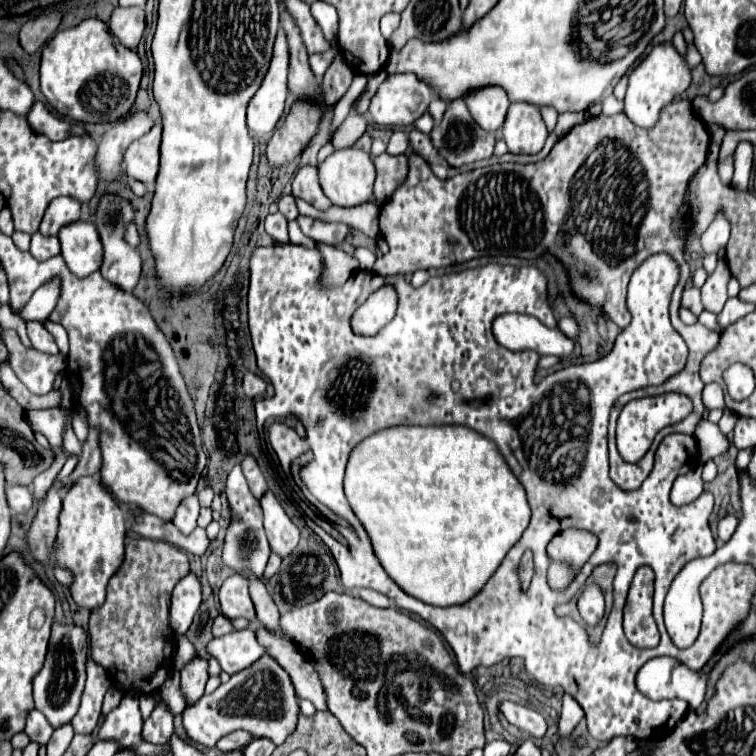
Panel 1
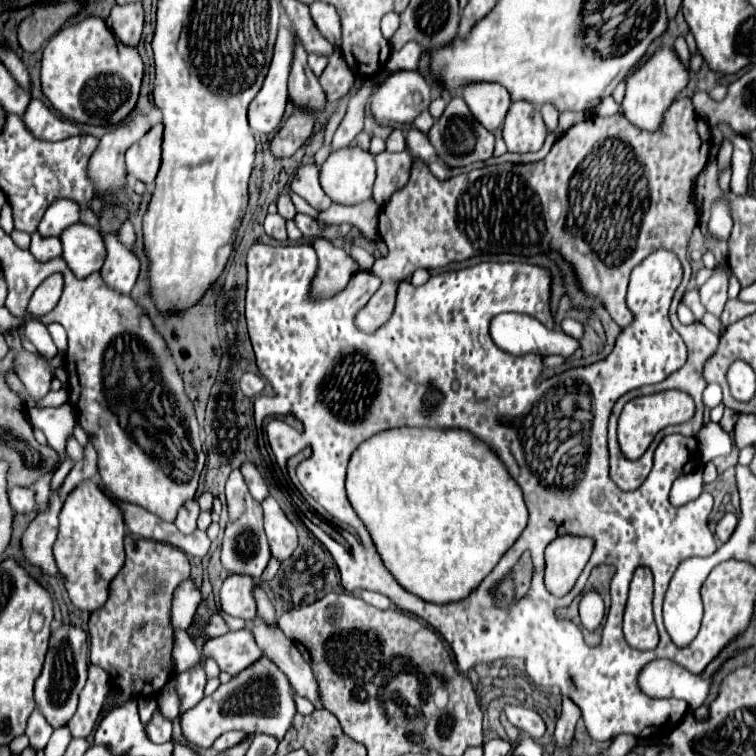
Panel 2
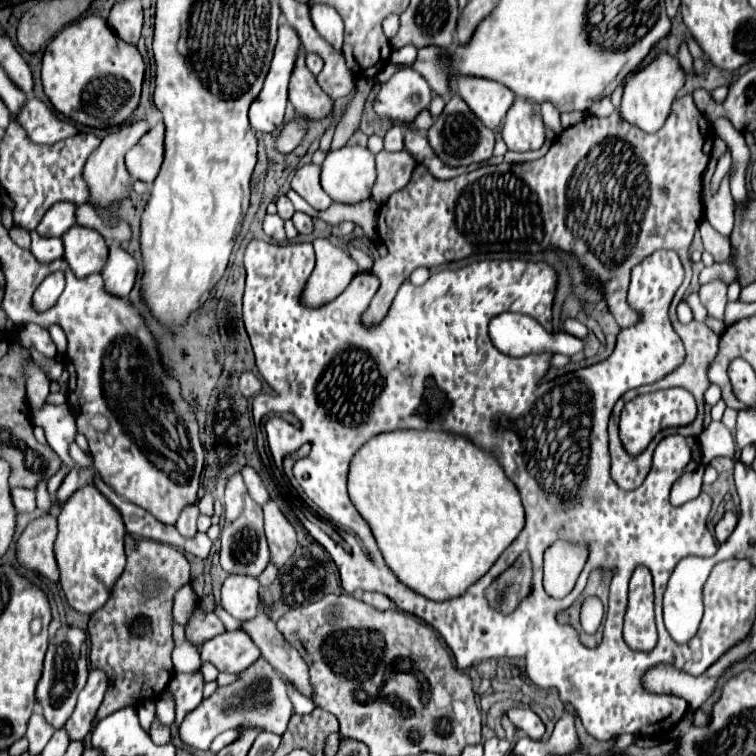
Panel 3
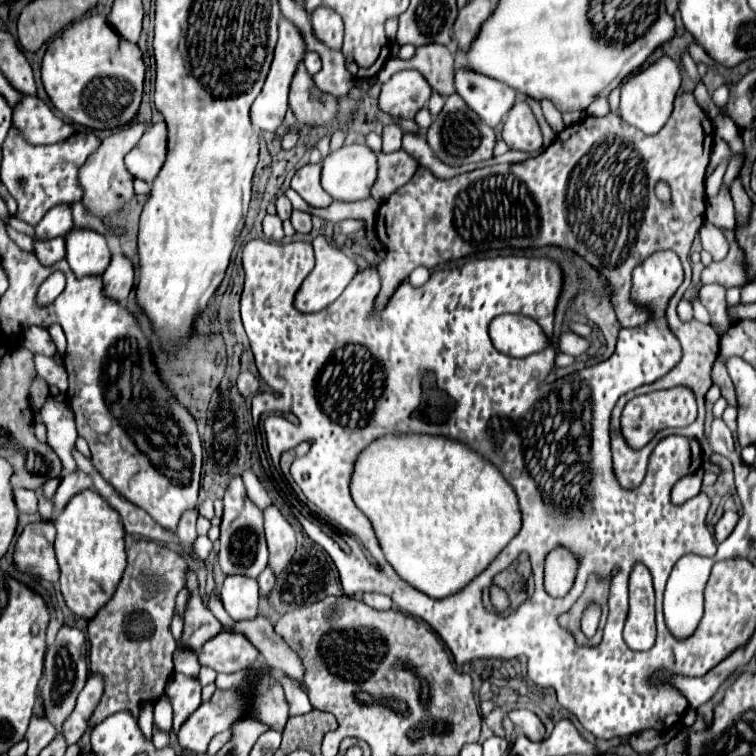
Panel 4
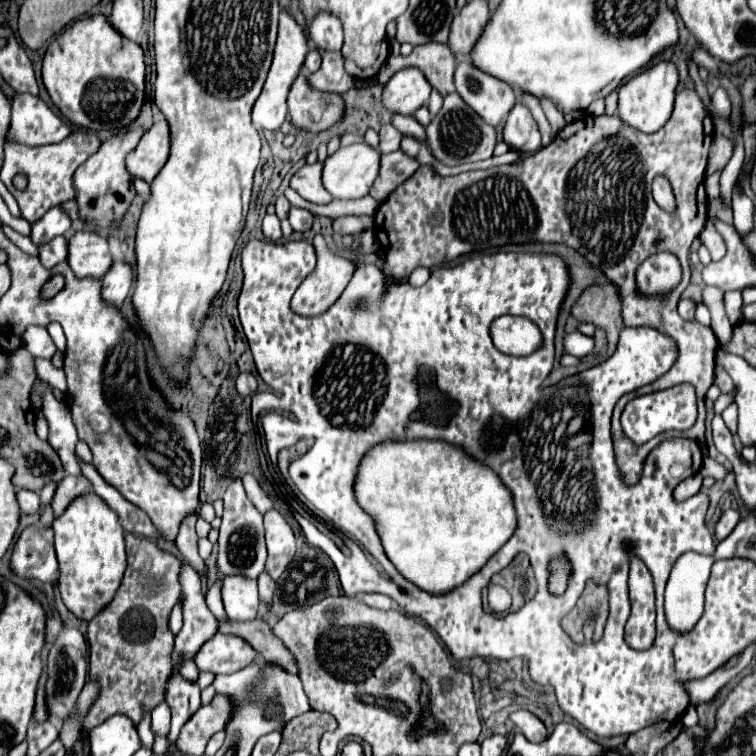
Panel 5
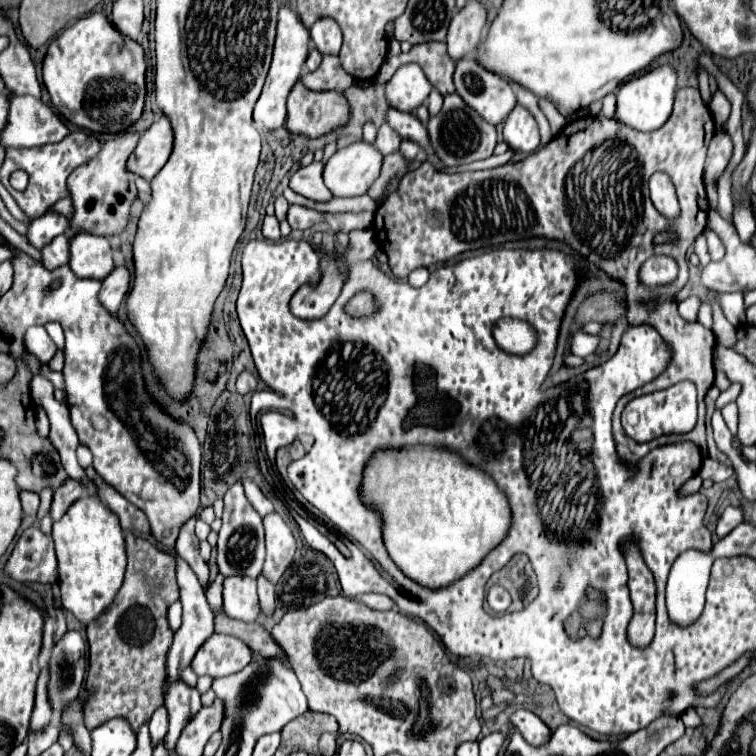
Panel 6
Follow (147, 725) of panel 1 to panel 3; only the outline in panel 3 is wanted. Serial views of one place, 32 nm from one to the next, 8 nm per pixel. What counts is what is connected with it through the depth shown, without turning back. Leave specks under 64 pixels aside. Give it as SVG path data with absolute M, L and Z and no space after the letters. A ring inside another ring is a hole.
M154 718L148 734L150 734L154 744L166 744L166 742L170 742L170 726L164 726L162 722L158 722L158 718Z

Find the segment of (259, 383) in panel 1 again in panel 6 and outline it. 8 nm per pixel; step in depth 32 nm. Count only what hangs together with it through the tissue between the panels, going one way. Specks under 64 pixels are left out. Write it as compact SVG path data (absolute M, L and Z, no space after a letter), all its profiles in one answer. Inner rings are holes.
M242 372L240 376L238 376L238 380L236 380L236 388L238 388L238 392L244 396L244 394L248 394L248 392L254 392L256 390L256 378L250 374L250 372Z

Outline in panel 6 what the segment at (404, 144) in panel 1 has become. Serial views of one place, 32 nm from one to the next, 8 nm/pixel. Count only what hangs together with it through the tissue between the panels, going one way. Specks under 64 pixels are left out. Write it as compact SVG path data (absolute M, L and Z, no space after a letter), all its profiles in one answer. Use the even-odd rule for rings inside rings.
M382 124L380 130L378 130L378 138L376 138L376 148L382 152L382 154L392 154L398 150L400 146L400 136L388 126L388 124Z

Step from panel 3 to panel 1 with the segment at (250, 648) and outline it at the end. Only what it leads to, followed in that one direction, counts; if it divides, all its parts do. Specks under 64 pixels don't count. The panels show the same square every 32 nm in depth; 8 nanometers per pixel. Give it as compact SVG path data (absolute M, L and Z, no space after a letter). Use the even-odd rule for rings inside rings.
M246 628L222 638L214 638L208 644L208 654L220 662L224 672L236 674L254 664L260 656L266 654L266 650L258 644L256 632L252 628Z

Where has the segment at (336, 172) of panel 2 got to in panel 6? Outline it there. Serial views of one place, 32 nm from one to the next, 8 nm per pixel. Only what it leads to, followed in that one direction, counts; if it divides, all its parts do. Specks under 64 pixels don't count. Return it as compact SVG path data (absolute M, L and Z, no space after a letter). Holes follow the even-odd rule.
M368 142L340 148L324 164L324 184L332 196L362 196L380 176L382 154Z

